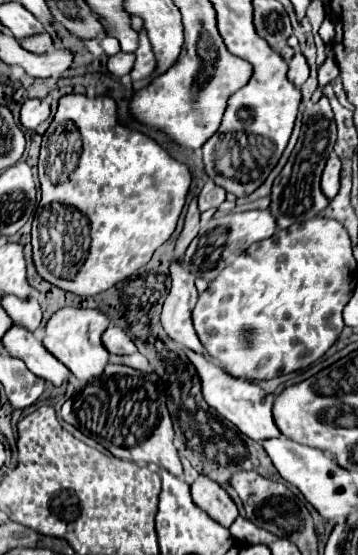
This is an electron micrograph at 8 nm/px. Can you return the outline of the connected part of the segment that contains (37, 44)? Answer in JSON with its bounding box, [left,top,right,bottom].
[20,31,52,53]

